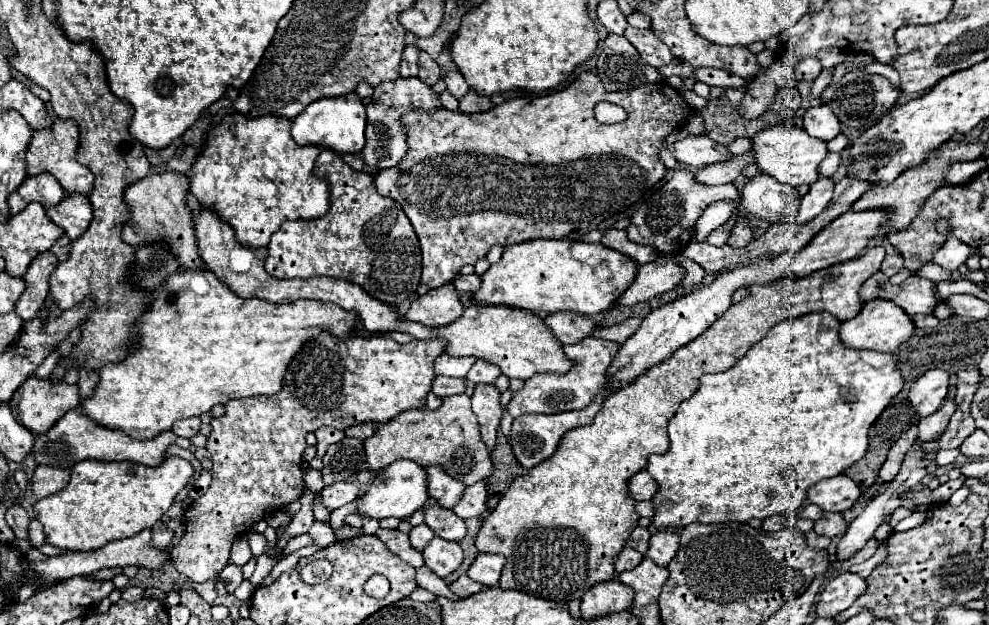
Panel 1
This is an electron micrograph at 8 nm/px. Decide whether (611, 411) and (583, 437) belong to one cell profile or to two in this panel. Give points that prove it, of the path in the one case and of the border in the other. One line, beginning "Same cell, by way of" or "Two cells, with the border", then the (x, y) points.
Same cell, by way of (603, 428)

